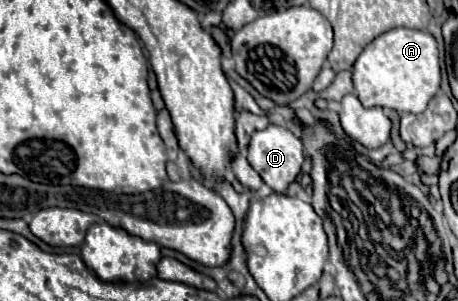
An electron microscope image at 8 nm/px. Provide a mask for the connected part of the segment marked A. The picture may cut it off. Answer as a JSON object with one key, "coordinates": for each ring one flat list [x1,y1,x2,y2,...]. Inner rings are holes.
{"coordinates":[[391,29,373,39,353,65,355,95,363,107,389,107,397,113,423,113,431,97,439,91,439,51,437,41,427,31]]}

